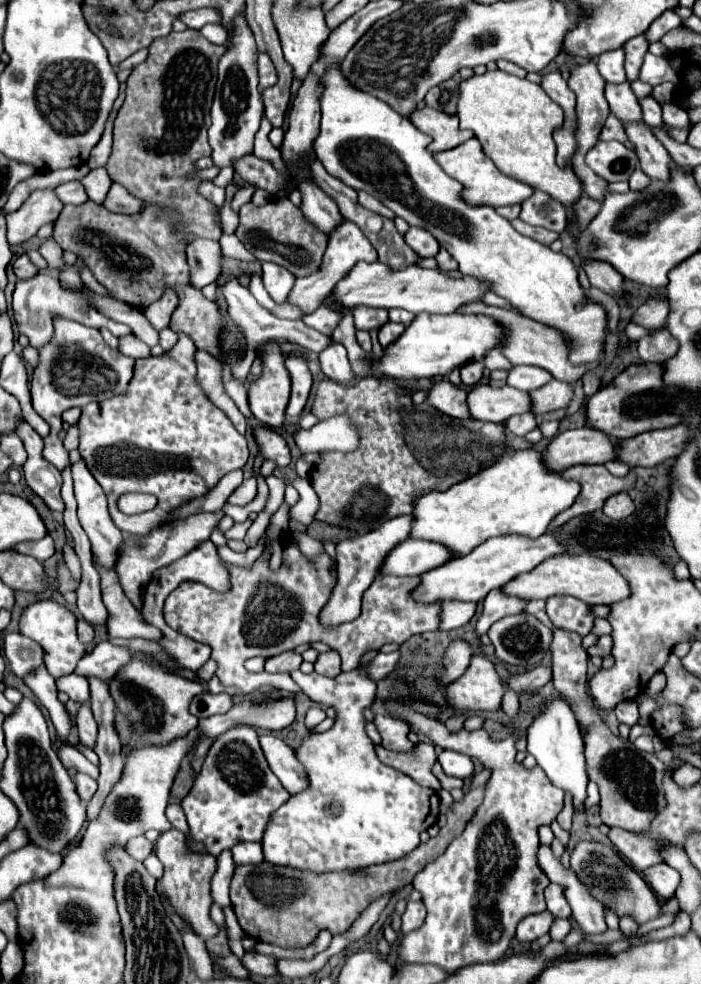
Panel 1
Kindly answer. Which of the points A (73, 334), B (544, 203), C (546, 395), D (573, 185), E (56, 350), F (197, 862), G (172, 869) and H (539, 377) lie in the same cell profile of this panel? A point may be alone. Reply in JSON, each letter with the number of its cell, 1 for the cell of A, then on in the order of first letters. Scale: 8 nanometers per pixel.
{"A":1,"B":2,"C":3,"D":4,"E":1,"F":5,"G":5,"H":6}

